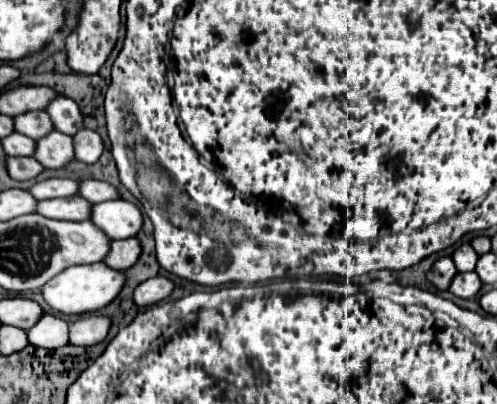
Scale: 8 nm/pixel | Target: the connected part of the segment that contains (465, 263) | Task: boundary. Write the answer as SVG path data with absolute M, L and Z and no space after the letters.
M461 244L455 252L453 252L453 262L457 266L459 272L471 272L477 264L477 252L471 248L471 244Z

